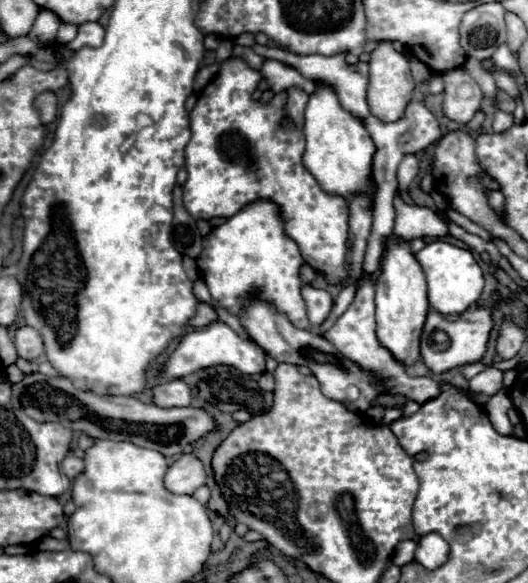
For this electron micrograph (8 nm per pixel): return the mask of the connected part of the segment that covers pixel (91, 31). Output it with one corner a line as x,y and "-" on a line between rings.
91,21
81,23
81,25
79,25
79,33
77,33
77,37
75,37
67,47
73,49
73,51
81,49
83,45
99,47
99,45
103,43
103,33
105,33
105,29
103,29
99,23
91,23

